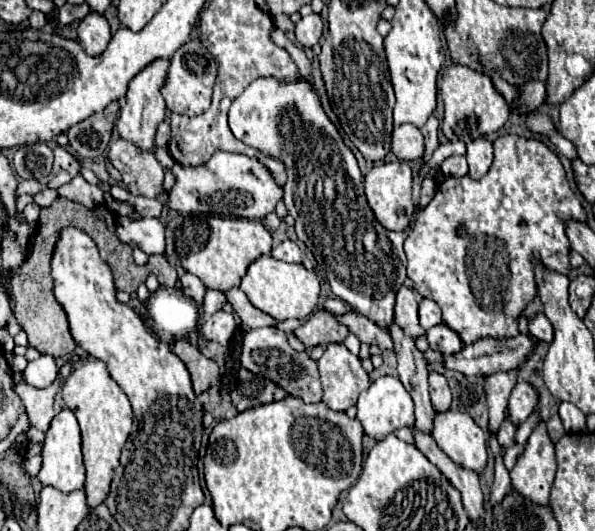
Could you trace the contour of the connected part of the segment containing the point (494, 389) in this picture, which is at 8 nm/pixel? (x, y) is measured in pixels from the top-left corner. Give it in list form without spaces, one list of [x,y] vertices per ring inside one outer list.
[[[506,371],[506,373],[494,373],[486,379],[486,393],[488,393],[488,407],[490,407],[490,433],[496,435],[498,427],[506,419],[506,405],[512,387],[516,385],[516,371]]]

